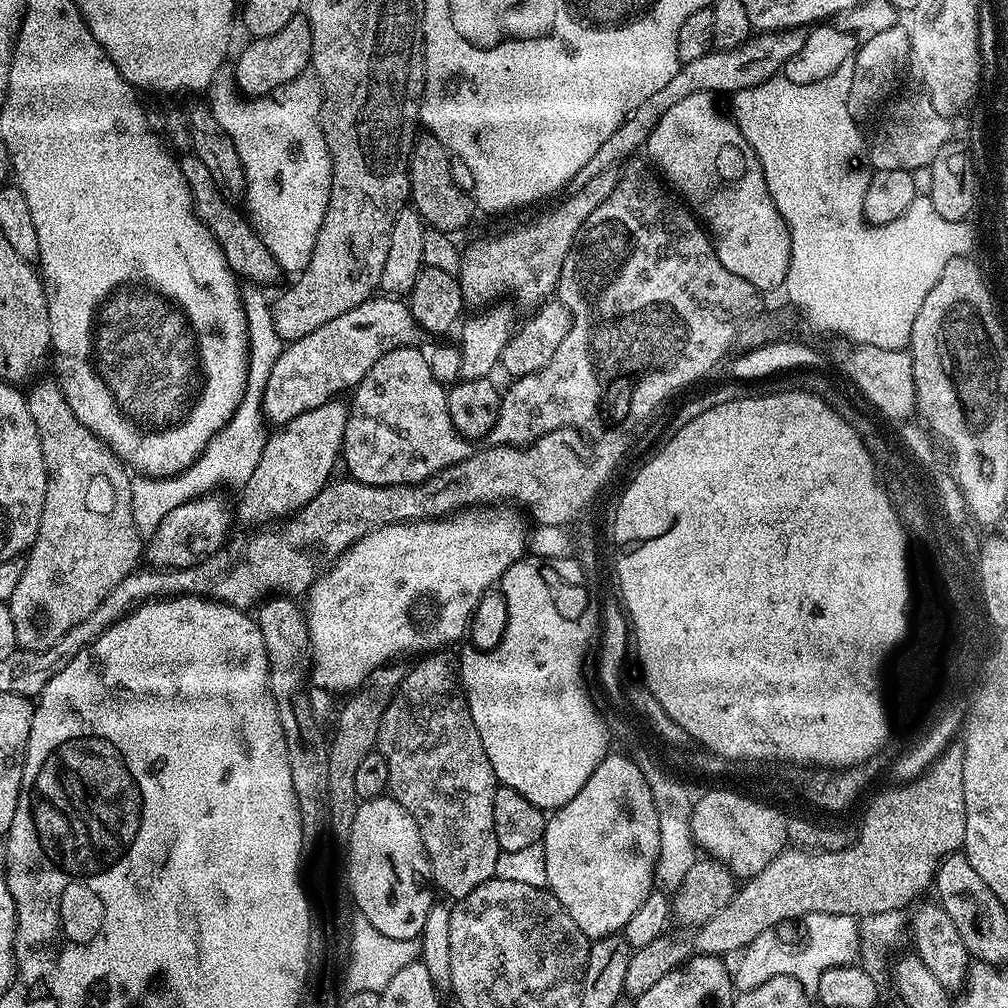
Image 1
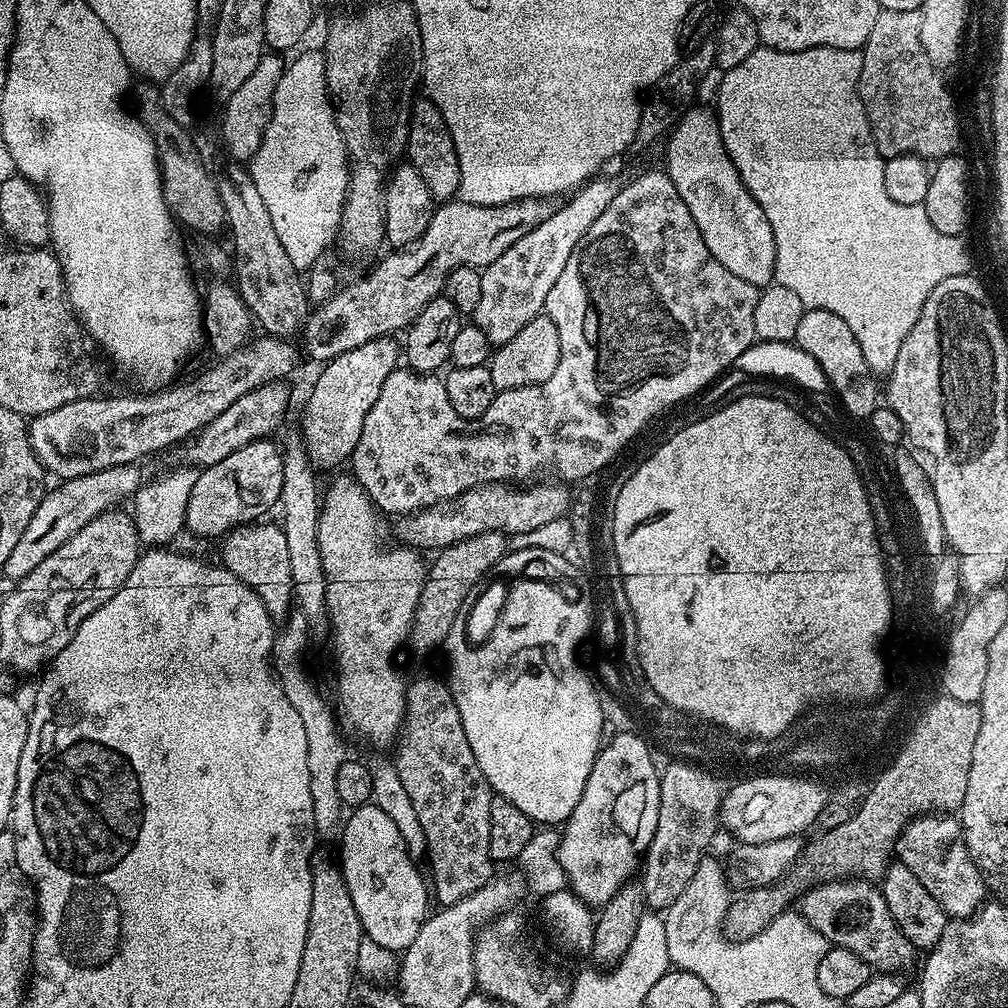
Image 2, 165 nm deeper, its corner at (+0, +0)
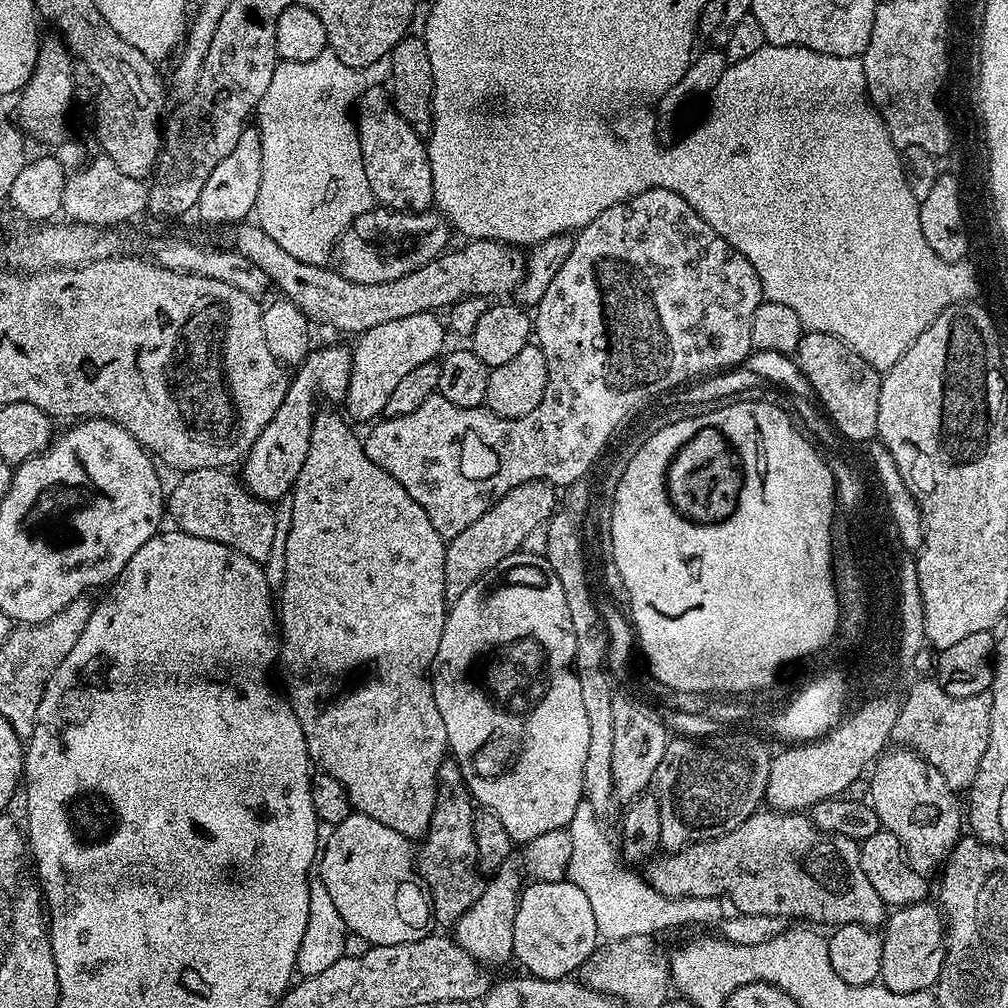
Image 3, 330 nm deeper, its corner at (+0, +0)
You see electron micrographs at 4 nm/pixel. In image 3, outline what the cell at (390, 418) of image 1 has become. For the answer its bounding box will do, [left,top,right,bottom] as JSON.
[363,188,764,541]

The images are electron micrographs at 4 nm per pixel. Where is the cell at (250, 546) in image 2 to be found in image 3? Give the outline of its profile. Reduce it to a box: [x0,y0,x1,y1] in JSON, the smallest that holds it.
[166,468,276,562]

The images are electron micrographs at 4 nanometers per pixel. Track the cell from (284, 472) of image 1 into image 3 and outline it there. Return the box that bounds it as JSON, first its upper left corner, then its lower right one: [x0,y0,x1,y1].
[346,312,446,421]

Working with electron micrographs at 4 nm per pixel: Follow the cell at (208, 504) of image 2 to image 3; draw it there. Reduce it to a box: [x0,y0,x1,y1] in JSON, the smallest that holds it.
[242,344,352,502]

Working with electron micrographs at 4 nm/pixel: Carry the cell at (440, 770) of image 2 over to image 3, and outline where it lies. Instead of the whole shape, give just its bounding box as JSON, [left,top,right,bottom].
[418,762,486,926]

